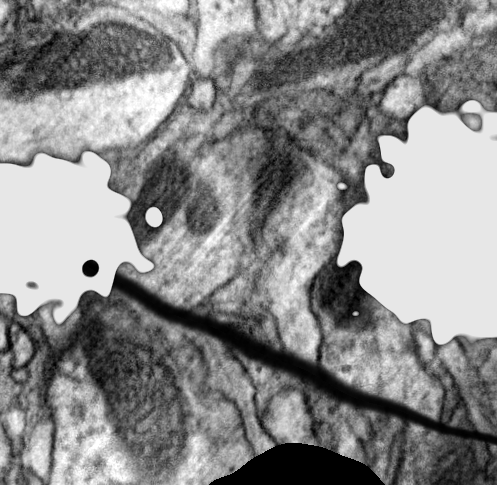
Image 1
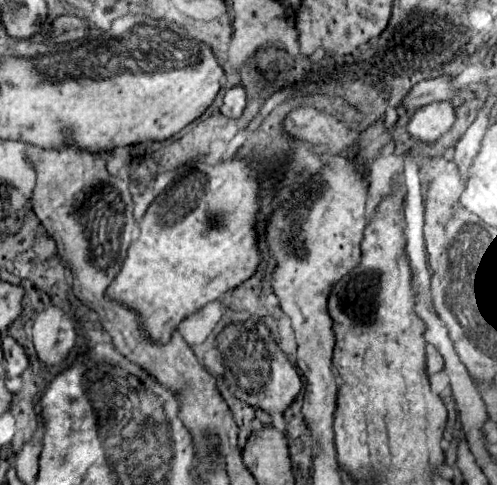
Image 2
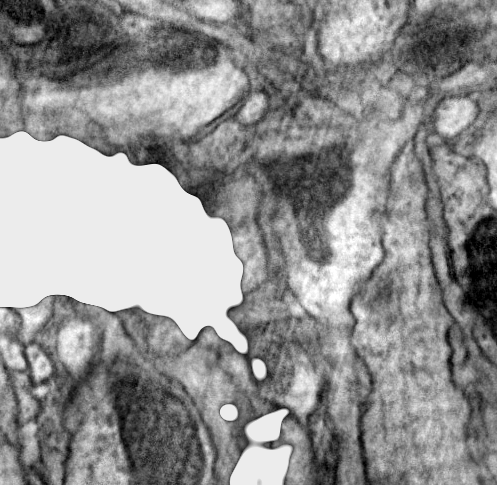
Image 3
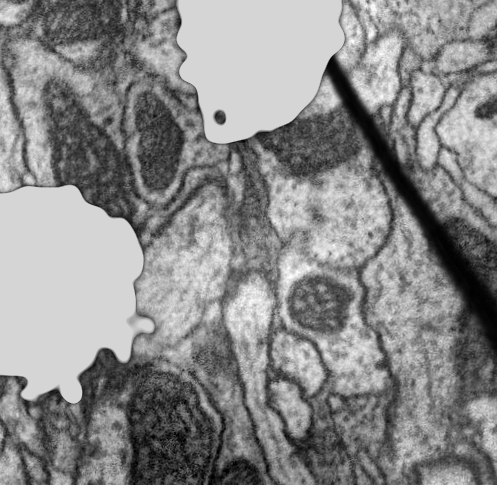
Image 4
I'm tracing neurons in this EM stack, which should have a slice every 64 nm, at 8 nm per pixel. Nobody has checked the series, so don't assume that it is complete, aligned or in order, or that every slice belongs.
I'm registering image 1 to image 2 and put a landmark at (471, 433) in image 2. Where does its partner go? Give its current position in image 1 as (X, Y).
(471, 405)

